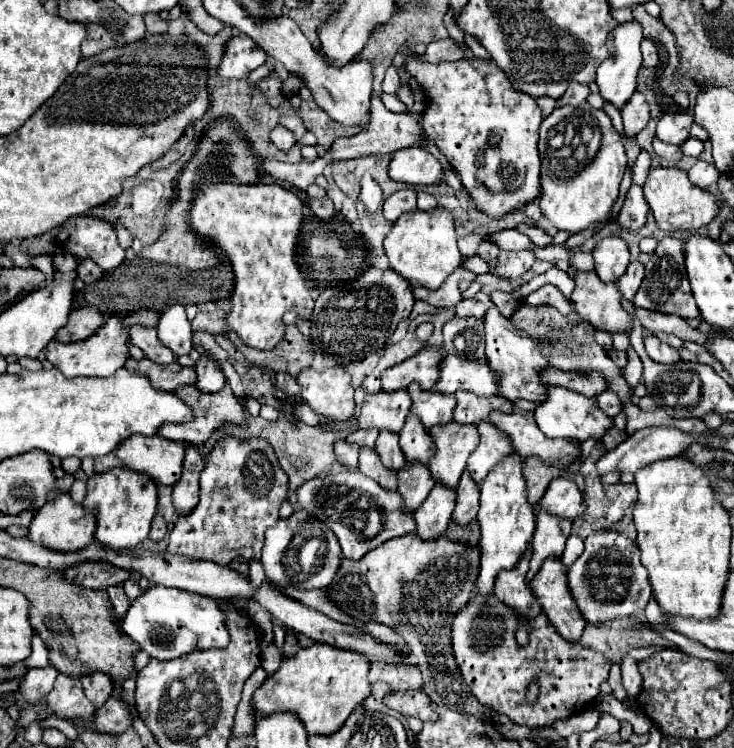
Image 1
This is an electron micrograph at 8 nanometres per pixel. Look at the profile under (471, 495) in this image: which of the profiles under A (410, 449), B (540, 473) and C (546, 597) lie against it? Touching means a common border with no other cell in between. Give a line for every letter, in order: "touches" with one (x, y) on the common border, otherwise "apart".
A: apart
B: apart
C: apart

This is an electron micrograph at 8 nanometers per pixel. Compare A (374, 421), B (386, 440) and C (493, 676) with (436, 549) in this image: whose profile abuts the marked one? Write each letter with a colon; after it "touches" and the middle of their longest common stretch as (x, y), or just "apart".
A: apart
B: apart
C: touches (455, 657)

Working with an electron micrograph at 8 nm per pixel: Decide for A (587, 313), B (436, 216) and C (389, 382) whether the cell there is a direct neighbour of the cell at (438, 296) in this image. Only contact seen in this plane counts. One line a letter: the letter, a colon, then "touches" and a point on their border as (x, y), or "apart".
A: apart
B: touches (437, 287)
C: apart

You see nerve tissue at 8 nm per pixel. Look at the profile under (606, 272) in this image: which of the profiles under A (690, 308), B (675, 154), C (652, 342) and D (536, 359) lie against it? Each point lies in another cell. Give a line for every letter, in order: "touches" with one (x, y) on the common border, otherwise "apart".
A: apart
B: apart
C: apart
D: apart

